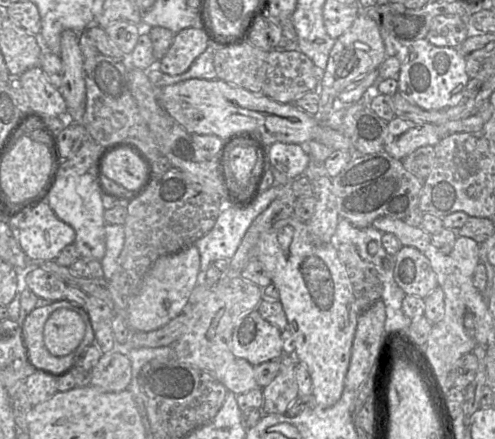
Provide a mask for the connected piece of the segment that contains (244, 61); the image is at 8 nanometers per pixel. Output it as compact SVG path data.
M248 42L230 47L219 47L214 54L213 64L218 79L281 103L294 103L299 96L306 92L318 91L324 75L324 69L316 66L308 56L299 50L268 51L254 47Z

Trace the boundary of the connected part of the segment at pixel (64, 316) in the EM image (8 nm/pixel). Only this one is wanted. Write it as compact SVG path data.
M57 309L44 326L44 343L48 351L56 356L67 356L74 352L86 333L82 316L71 309Z

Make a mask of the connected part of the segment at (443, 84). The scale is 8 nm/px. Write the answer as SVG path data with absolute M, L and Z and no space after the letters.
M427 39L414 42L408 49L407 60L400 65L396 78L398 93L425 110L439 110L458 104L469 80L466 59L458 49L433 45Z

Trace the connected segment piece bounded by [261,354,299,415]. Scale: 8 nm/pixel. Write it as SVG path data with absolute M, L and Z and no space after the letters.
M289 354L279 359L281 369L274 380L262 389L264 403L263 414L285 415L289 405L299 396L294 366Z

